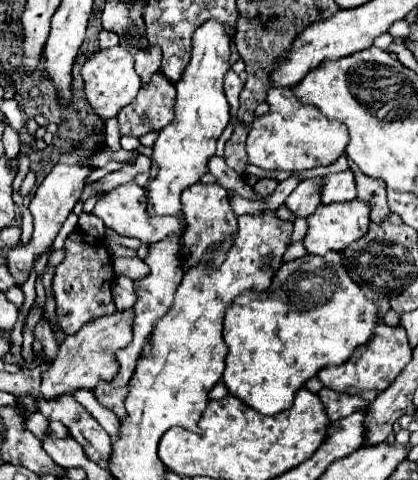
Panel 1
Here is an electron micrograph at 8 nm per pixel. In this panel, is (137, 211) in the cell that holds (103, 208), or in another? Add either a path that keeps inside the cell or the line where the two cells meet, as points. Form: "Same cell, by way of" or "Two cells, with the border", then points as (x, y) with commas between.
Same cell, by way of (120, 212)

